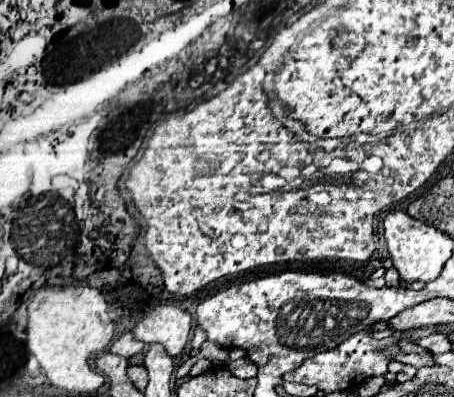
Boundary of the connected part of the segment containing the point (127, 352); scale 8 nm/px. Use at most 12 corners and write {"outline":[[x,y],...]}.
{"outline":[[124,332],[110,352],[130,360],[144,348],[132,332]]}

